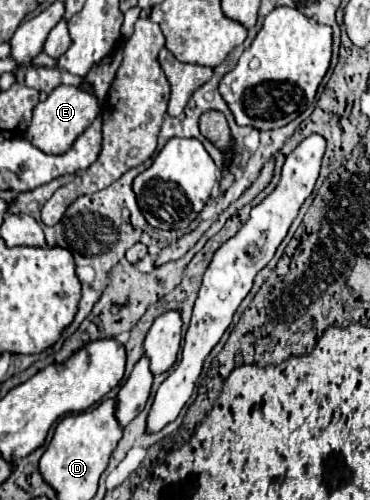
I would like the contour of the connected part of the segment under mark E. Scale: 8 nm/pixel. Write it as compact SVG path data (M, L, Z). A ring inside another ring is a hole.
M60 84L48 94L48 98L44 102L40 102L34 108L32 124L26 130L24 138L28 142L32 142L36 148L40 148L42 152L62 154L72 146L76 136L80 136L92 124L92 120L96 118L98 112L100 112L100 106L98 106L98 100L96 100L94 94L82 90L80 86L64 86L64 84Z

